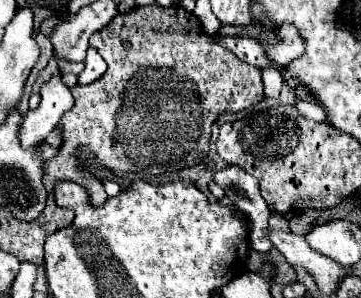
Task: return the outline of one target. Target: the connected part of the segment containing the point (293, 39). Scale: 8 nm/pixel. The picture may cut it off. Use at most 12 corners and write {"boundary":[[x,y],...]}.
{"boundary":[[283,23],[281,43],[263,49],[279,65],[289,65],[305,53],[297,27]]}

